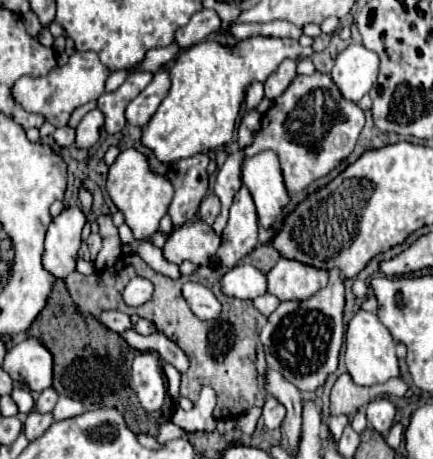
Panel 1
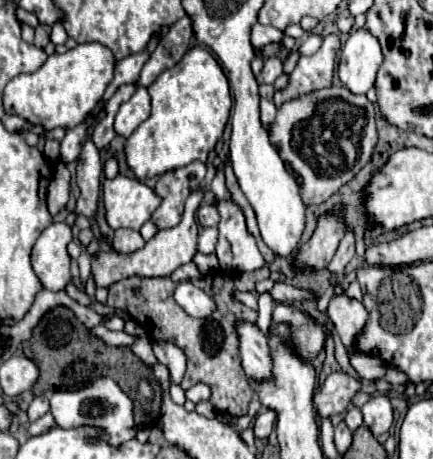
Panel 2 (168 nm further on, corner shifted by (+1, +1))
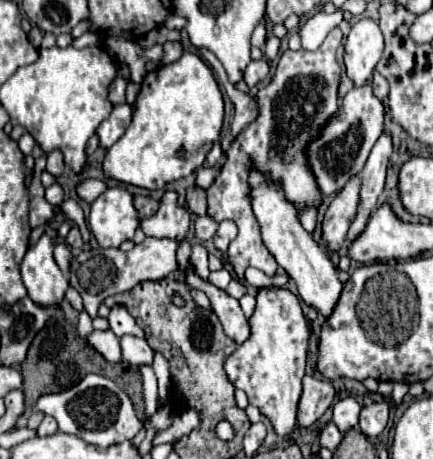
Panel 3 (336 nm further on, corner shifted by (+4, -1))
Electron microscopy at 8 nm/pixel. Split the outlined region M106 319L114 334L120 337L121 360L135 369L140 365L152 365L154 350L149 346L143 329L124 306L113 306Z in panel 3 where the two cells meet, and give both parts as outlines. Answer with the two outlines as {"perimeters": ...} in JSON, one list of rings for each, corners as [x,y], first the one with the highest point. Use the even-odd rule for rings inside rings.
{"perimeters":[[[[115,305],[108,314],[109,326],[117,337],[123,335],[133,335],[136,338],[146,339],[145,332],[139,327],[133,316],[124,308],[124,306]]],[[[133,335],[120,337],[121,360],[130,363],[137,369],[140,365],[152,365],[154,350],[147,339],[136,338]]]]}

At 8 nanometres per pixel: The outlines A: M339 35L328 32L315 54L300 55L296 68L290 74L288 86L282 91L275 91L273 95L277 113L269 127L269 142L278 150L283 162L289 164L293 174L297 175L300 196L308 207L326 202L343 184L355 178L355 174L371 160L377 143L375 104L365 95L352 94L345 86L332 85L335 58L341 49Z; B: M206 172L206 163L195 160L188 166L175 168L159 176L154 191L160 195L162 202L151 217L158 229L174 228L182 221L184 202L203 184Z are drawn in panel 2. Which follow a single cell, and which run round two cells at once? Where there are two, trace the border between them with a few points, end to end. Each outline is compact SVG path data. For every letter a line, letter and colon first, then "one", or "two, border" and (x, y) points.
A: two, border (331, 85), (321, 86), (318, 89), (309, 90), (296, 97), (288, 98), (277, 107)
B: one

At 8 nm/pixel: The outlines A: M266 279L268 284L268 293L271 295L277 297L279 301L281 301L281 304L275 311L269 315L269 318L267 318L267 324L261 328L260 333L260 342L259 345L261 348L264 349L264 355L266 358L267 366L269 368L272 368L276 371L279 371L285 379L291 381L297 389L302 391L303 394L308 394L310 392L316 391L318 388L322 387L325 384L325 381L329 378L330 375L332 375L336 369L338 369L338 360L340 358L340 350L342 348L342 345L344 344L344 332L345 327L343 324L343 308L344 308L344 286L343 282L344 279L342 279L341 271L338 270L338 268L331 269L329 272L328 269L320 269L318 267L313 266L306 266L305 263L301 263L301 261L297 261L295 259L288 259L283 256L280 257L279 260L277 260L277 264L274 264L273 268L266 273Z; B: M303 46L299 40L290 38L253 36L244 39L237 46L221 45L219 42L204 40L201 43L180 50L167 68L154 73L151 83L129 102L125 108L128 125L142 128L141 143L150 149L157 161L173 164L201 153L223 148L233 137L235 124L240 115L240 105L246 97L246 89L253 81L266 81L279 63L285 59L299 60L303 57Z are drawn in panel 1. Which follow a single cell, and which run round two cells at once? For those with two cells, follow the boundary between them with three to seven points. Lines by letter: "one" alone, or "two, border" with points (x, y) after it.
A: two, border (330, 272), (326, 284), (310, 297), (303, 300), (287, 299), (281, 302)
B: two, border (167, 68), (168, 89), (149, 120), (141, 127)

